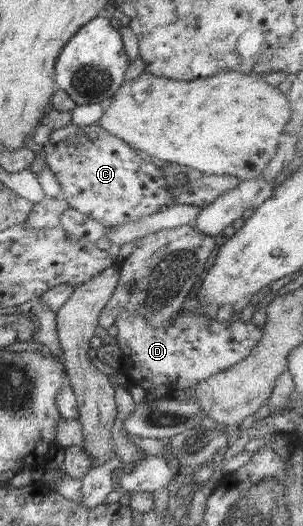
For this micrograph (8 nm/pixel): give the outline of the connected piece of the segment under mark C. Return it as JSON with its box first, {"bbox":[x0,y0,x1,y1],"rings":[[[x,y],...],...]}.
{"bbox":[43,122,173,227],"rings":[[[71,122],[62,128],[54,128],[43,145],[44,162],[57,178],[60,196],[66,200],[68,207],[76,209],[104,227],[137,222],[146,215],[162,212],[172,206],[173,193],[163,174],[164,166],[144,160],[135,148],[99,125],[80,126]]]}

